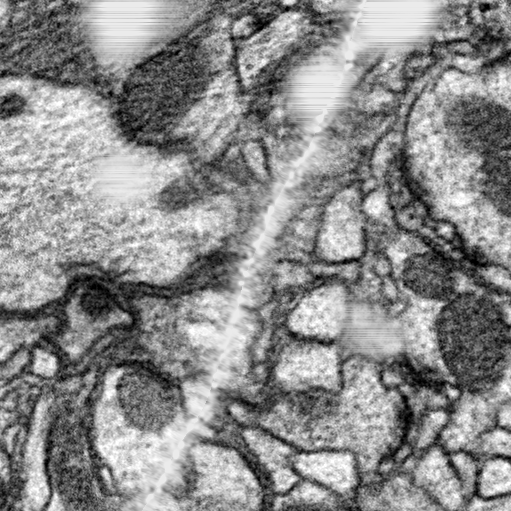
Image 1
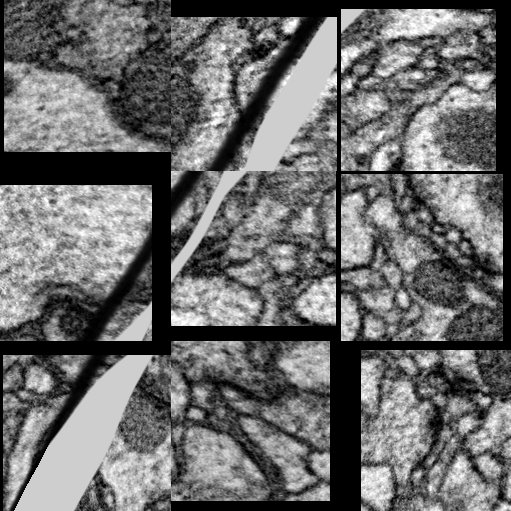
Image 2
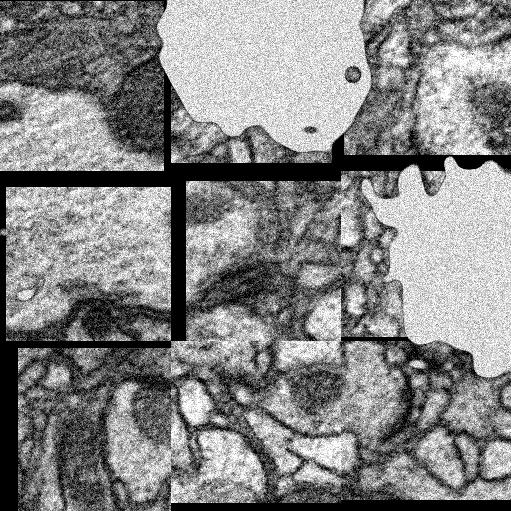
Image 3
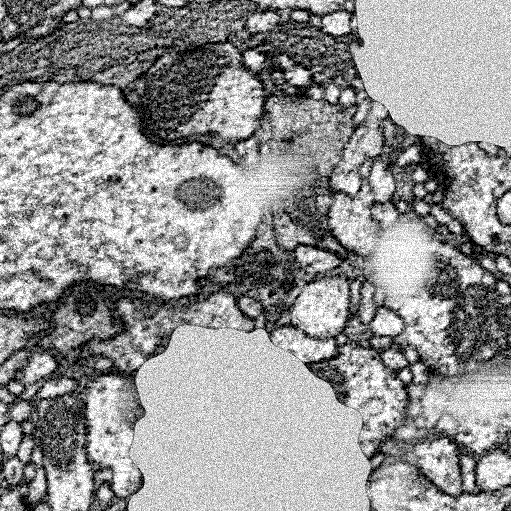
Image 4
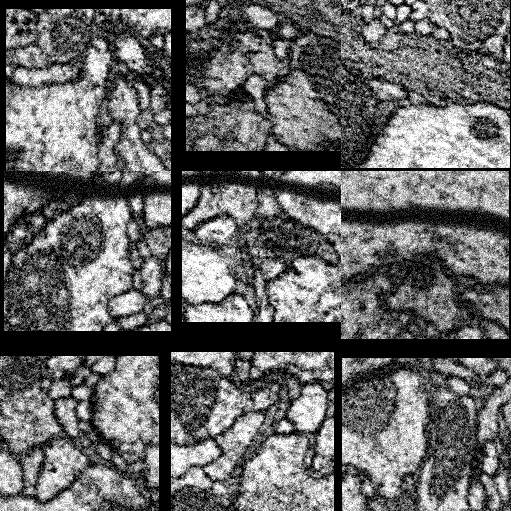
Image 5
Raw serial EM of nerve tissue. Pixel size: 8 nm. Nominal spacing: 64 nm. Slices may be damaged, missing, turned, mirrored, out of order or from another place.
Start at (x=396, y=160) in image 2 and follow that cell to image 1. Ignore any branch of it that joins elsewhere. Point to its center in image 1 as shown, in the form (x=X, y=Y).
(x=451, y=332)

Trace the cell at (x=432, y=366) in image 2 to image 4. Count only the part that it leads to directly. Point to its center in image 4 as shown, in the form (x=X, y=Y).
(x=387, y=324)

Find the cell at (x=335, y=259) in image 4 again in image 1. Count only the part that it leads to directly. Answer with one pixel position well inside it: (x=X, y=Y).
(x=287, y=274)

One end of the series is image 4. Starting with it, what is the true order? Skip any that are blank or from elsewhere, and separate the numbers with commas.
4, 5, 3, 1, 2

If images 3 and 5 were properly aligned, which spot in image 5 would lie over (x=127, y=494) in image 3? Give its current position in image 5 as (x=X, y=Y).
(x=403, y=489)

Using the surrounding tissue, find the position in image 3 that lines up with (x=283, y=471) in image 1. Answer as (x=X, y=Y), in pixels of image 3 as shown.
(x=287, y=455)

